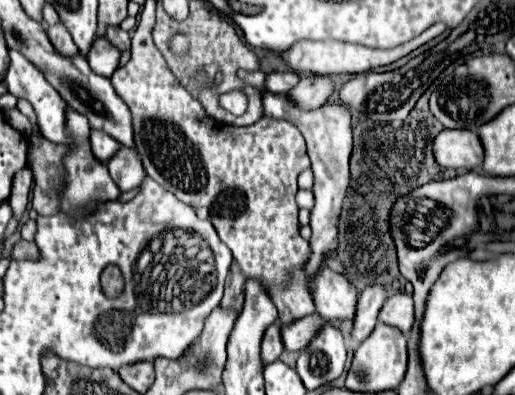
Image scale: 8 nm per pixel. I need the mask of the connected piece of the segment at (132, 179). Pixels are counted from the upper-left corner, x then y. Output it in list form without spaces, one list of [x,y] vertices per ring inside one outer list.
[[[119,146],[119,152],[115,152],[115,156],[111,156],[111,162],[107,162],[107,168],[109,168],[111,178],[123,192],[137,188],[145,178],[143,164],[133,148]]]

